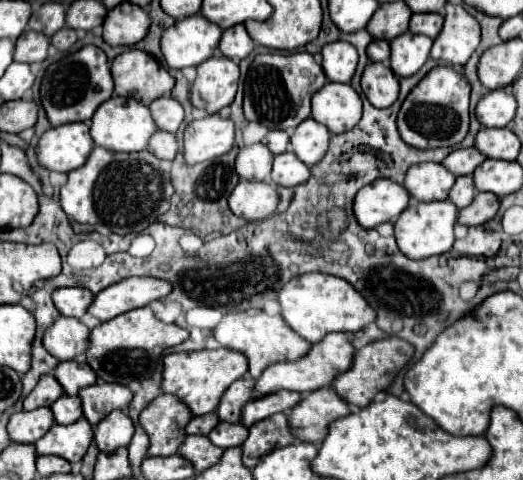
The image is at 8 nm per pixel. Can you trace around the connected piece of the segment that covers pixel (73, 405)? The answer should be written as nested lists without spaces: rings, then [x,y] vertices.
[[[63,395],[51,405],[51,409],[53,409],[55,421],[59,425],[71,425],[71,423],[75,423],[75,421],[79,421],[83,417],[83,407],[81,407],[79,397]]]

